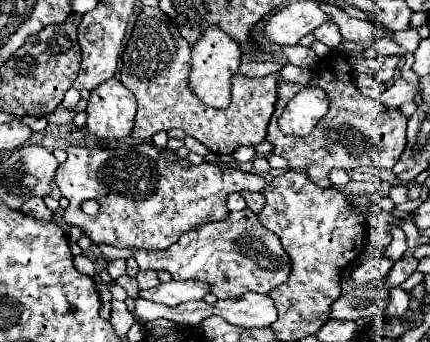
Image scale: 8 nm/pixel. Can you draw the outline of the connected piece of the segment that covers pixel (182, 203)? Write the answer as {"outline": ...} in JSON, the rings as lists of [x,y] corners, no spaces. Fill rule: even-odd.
{"outline":[[[142,143],[136,147],[120,147],[120,149],[86,149],[78,145],[70,145],[66,149],[66,161],[56,171],[56,185],[62,195],[70,201],[70,207],[64,211],[64,221],[68,225],[82,227],[94,243],[108,243],[114,247],[138,247],[138,249],[168,249],[178,241],[178,237],[194,225],[214,223],[226,219],[228,207],[226,197],[234,191],[262,191],[266,181],[260,175],[244,173],[238,169],[220,167],[218,163],[202,163],[198,167],[190,165],[186,159],[178,159],[168,149],[156,149],[152,143]],[[88,199],[100,203],[98,215],[90,217],[82,213],[80,205]]]}

